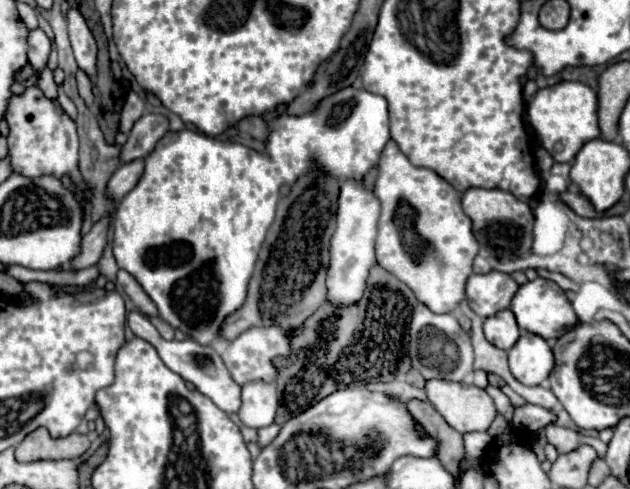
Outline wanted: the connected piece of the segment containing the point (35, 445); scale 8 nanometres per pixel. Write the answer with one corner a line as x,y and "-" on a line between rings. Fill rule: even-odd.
46,428
30,432
22,444
16,448
18,462
36,462
36,460
64,460
80,458
90,448
90,438
78,432
72,432
66,438
52,438

